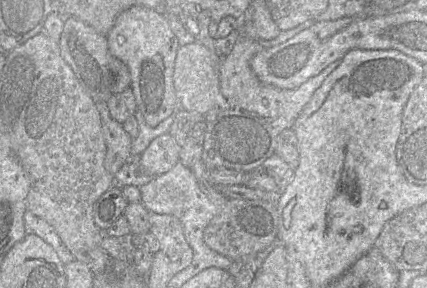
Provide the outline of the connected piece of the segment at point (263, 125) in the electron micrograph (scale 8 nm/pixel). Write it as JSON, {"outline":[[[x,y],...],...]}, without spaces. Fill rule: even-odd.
{"outline":[[[239,33],[233,49],[222,57],[219,67],[222,104],[204,114],[206,129],[202,162],[207,170],[219,168],[249,173],[275,154],[279,134],[292,128],[314,91],[340,62],[330,63],[295,89],[279,89],[262,83],[251,69],[252,58],[263,48],[255,40]]]}

